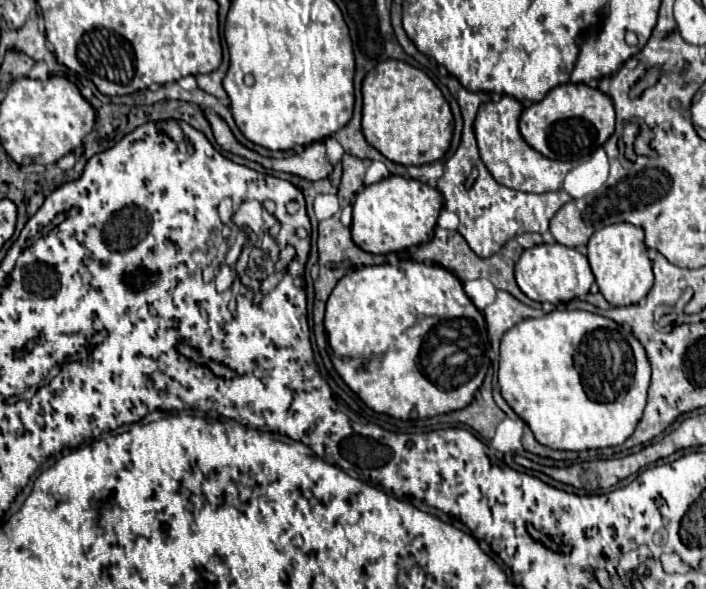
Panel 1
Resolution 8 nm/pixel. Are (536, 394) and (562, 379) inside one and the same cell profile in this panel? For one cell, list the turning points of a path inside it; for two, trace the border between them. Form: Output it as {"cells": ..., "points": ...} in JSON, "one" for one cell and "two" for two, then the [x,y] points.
{"cells":"one","points":[[555,394]]}

